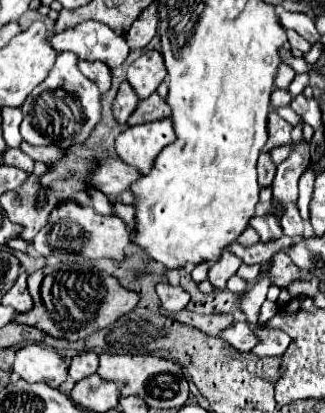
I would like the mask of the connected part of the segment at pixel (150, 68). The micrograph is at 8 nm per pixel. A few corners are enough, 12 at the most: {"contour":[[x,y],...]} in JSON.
{"contour":[[161,52],[141,54],[127,80],[141,100],[151,96],[165,76]]}

